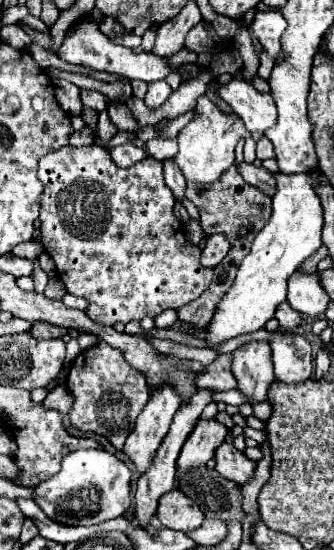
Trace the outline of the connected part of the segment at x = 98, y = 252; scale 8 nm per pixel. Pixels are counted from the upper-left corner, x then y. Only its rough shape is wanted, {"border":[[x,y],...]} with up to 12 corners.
{"border":[[40,159],[66,291],[116,325],[200,297],[162,163]]}

